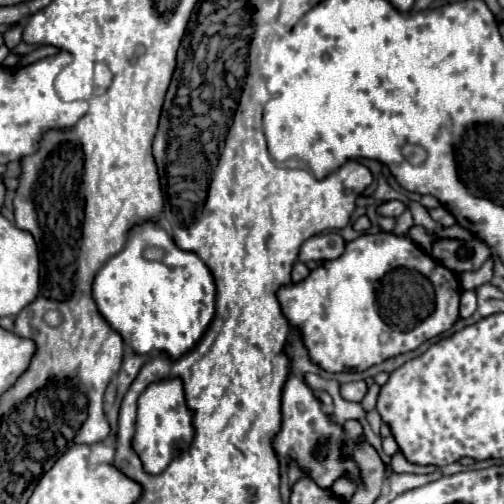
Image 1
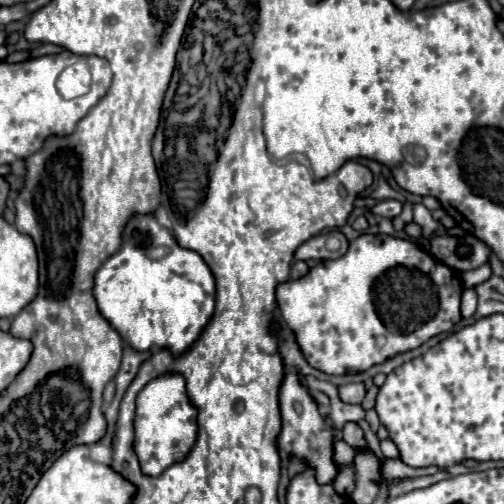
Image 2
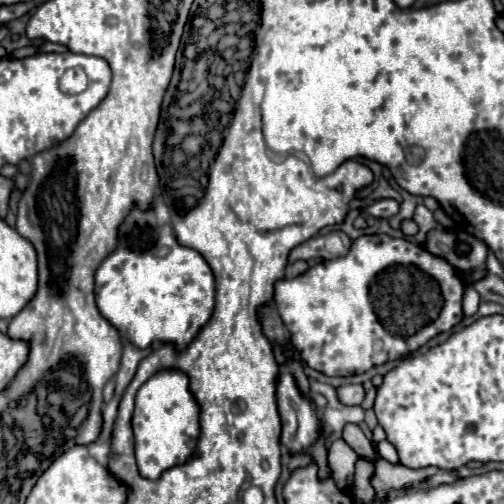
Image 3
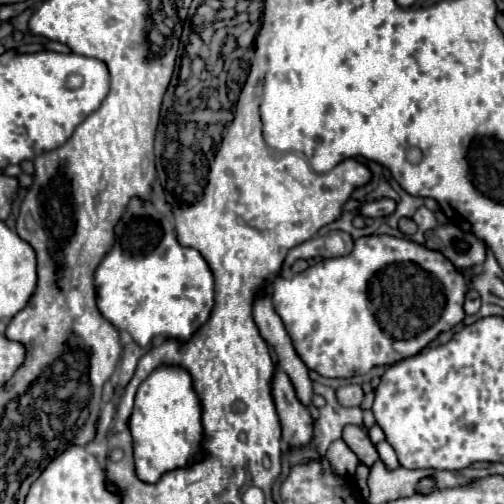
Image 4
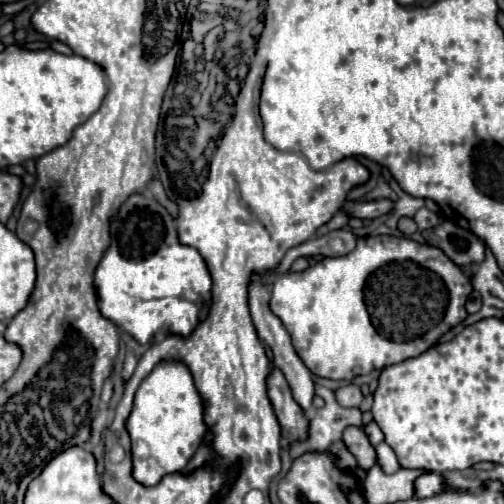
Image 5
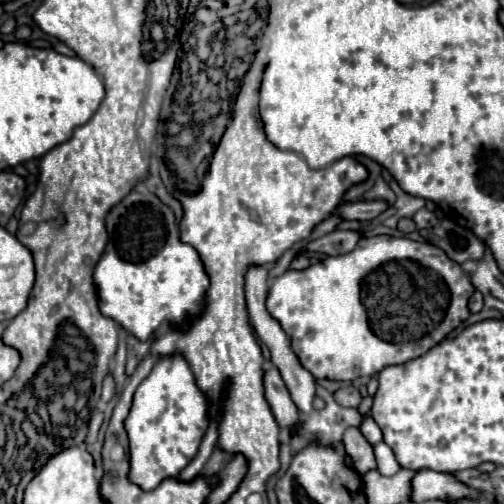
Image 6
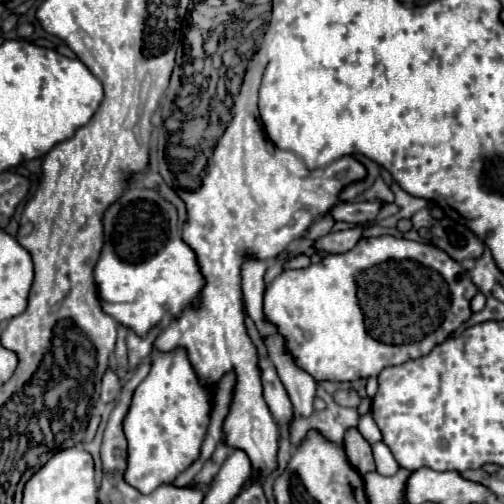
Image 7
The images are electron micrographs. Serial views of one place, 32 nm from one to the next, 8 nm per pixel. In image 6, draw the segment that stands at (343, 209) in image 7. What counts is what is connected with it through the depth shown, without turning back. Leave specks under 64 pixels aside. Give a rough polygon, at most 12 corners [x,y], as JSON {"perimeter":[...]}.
{"perimeter":[[358,200],[340,204],[336,214],[342,220],[370,222],[388,202]]}

